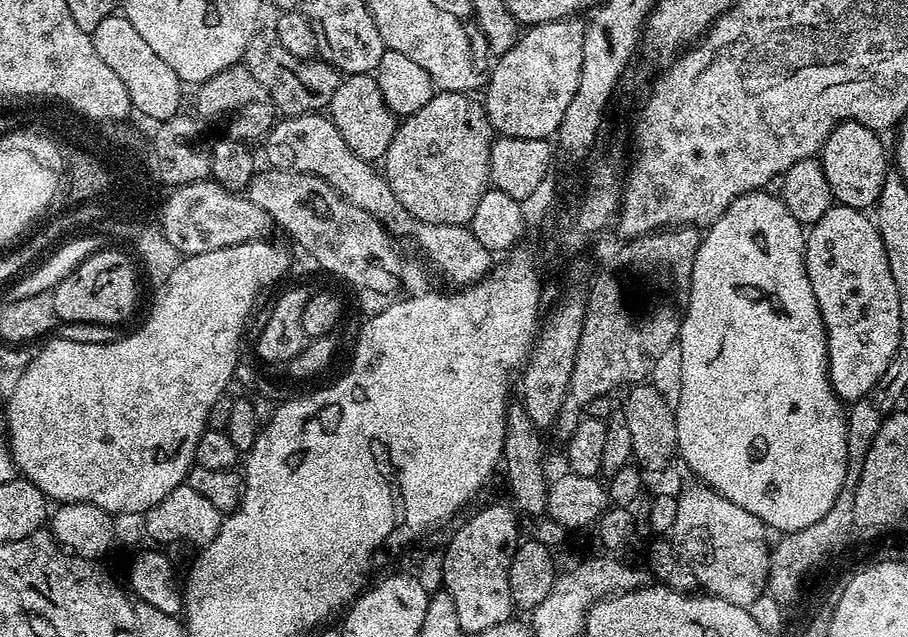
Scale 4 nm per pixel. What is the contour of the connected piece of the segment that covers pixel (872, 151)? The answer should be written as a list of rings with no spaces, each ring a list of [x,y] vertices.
[[[843,120],[839,126],[826,138],[824,147],[818,153],[822,170],[826,174],[826,182],[830,182],[832,199],[836,204],[845,204],[847,208],[868,210],[875,205],[884,185],[884,180],[890,174],[890,156],[884,153],[884,144],[881,137],[866,126],[853,120]]]

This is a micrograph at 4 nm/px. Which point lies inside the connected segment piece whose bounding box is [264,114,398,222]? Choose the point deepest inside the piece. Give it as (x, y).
(310, 143)

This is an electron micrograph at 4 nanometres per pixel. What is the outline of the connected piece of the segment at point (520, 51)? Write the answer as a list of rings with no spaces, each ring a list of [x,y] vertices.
[[[580,18],[531,25],[497,64],[495,61],[482,103],[488,121],[500,136],[539,140],[555,137],[582,74],[584,25]]]

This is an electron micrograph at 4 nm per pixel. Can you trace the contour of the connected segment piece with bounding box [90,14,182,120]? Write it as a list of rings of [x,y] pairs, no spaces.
[[[113,14],[102,18],[90,35],[98,58],[102,58],[102,62],[106,62],[106,66],[122,80],[122,86],[126,86],[126,94],[137,113],[166,120],[181,111],[182,81],[166,62],[154,54],[153,47],[138,34],[138,30],[134,30],[127,16]]]

